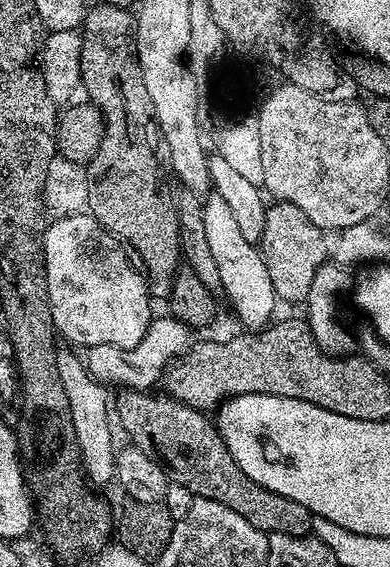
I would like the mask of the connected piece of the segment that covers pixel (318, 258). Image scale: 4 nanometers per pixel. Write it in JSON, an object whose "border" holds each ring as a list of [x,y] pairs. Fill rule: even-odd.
{"border":[[[273,202],[266,210],[266,226],[259,243],[261,259],[271,274],[271,286],[278,301],[297,304],[308,301],[311,294],[311,282],[315,274],[327,263],[325,256],[326,233],[310,222],[299,210],[299,206]]]}

